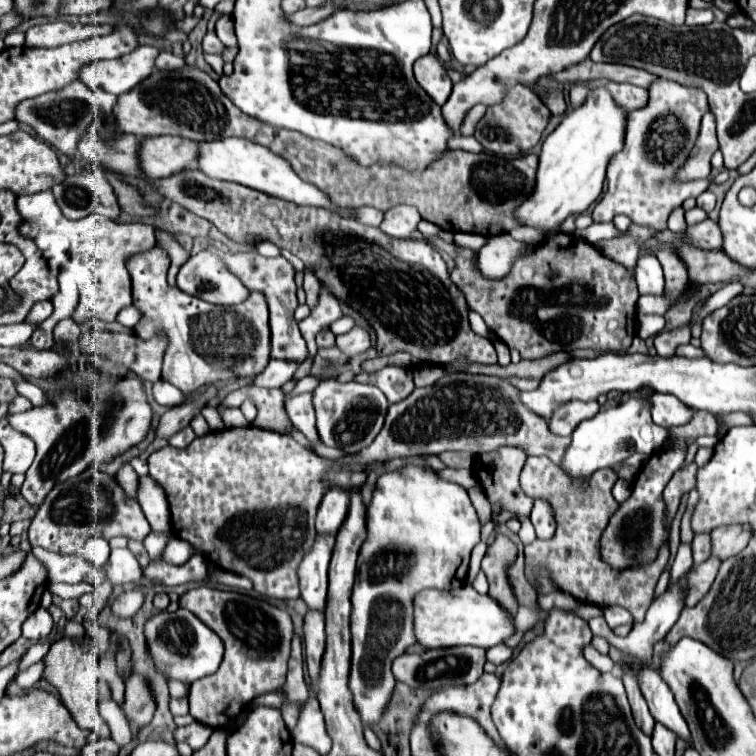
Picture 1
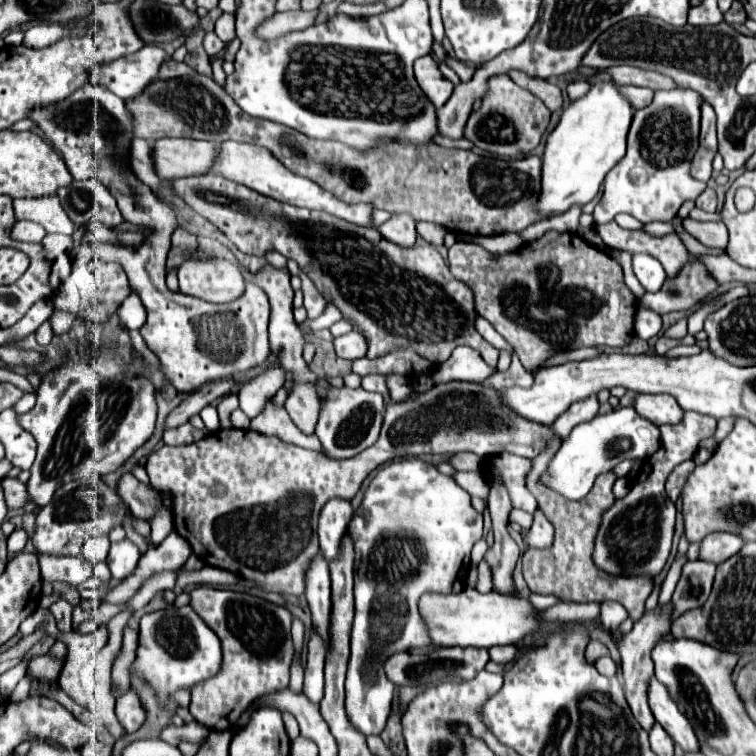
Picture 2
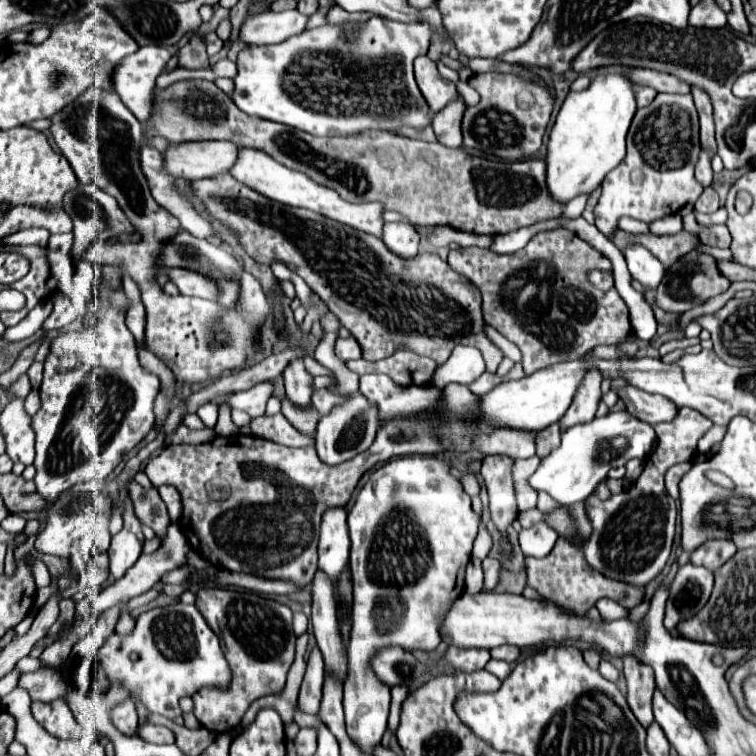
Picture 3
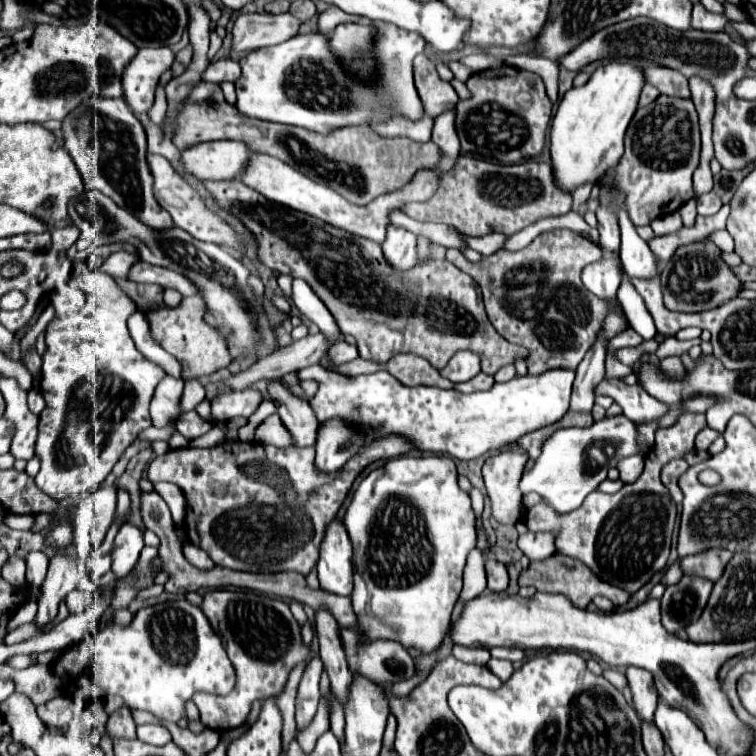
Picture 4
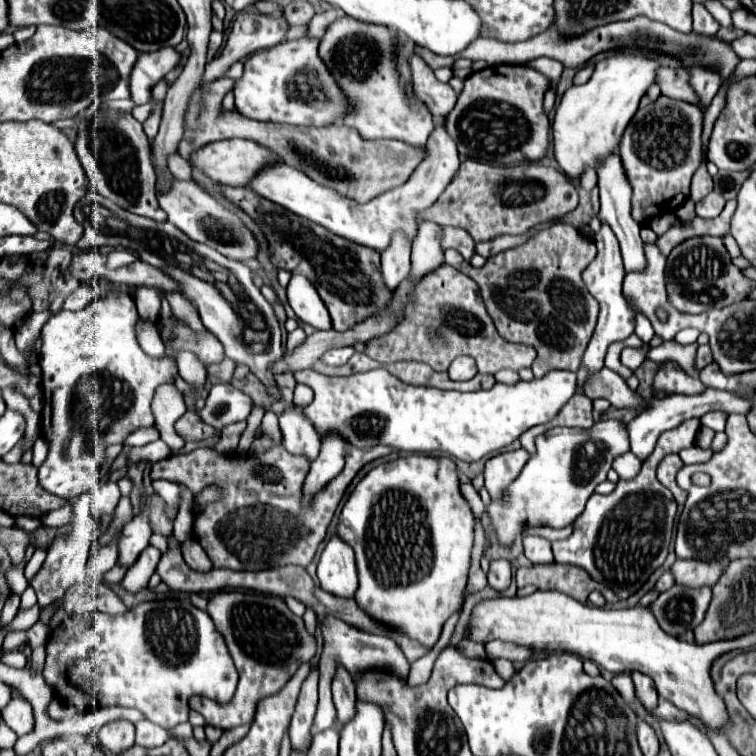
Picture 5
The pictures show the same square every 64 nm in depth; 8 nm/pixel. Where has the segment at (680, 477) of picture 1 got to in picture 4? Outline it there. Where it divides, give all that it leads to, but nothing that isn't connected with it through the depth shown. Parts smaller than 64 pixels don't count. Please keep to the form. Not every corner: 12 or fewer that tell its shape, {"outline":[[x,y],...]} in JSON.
{"outline":[[670,460],[662,468],[662,482],[676,504],[682,502],[678,476],[686,472],[684,460]]}

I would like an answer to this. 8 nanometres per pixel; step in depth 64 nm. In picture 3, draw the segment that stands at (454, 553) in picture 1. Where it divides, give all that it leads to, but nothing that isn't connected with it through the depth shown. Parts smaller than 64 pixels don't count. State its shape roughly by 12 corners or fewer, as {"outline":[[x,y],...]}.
{"outline":[[434,456],[352,510],[346,730],[374,754],[384,646],[432,652],[480,518]]}

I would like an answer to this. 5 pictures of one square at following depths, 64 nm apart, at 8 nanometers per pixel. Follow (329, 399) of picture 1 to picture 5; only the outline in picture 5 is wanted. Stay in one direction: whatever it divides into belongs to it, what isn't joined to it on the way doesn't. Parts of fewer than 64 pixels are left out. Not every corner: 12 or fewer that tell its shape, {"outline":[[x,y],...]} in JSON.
{"outline":[[340,436],[322,440],[320,456],[302,486],[302,504],[344,468],[350,446]]}

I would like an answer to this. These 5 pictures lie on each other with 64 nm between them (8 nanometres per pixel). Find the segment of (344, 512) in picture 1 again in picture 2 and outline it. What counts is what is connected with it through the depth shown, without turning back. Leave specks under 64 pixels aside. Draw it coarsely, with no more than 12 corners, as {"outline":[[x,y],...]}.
{"outline":[[330,500],[320,512],[320,552],[338,560],[354,510]]}

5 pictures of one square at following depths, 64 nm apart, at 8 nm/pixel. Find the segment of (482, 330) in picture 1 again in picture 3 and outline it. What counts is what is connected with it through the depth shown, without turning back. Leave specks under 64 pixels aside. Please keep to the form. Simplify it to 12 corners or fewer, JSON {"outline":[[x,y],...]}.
{"outline":[[488,326],[488,338],[510,358],[522,362],[520,350],[504,340],[492,326]]}

